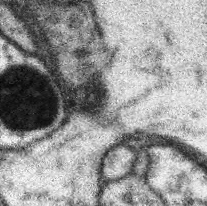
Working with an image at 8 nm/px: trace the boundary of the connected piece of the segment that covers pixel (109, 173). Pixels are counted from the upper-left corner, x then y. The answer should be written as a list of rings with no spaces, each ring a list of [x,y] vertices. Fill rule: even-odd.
[[[127,143],[112,146],[100,163],[101,179],[116,181],[130,174],[135,159],[135,151]]]

